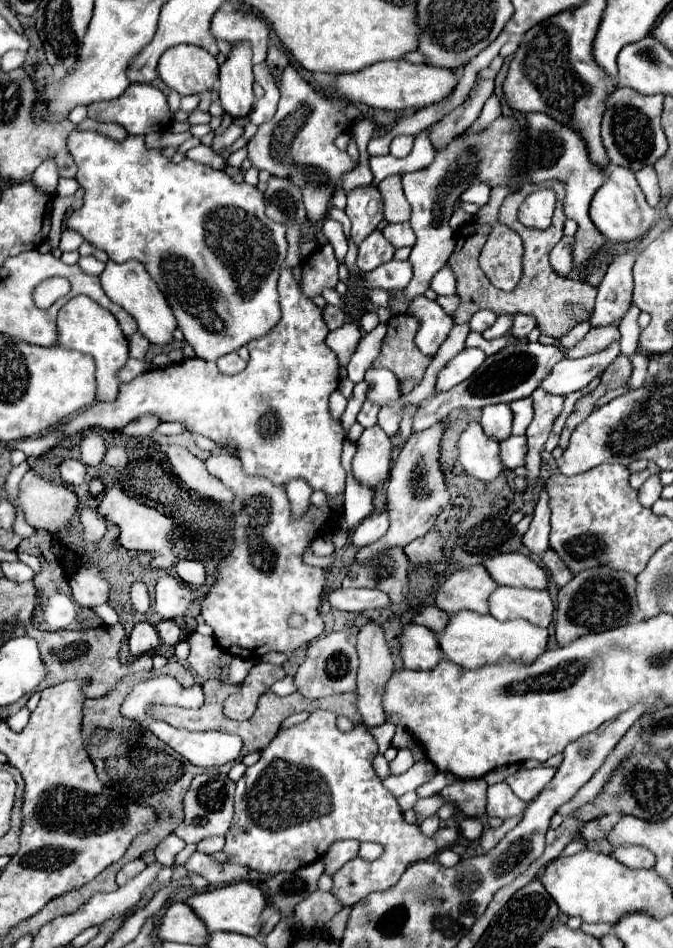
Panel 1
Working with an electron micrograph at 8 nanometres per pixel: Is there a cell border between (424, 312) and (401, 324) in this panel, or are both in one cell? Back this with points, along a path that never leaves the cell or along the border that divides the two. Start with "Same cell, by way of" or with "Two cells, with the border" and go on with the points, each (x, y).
Two cells, with the border (406, 312), (409, 316), (414, 316), (419, 321), (419, 329), (414, 339), (416, 347), (423, 354), (433, 356)

